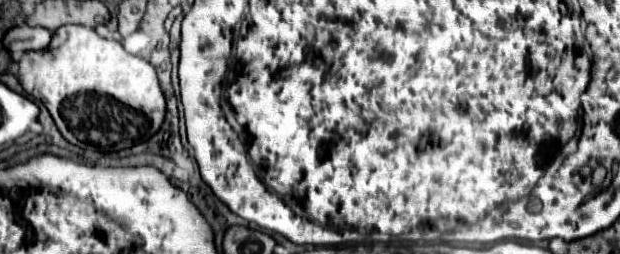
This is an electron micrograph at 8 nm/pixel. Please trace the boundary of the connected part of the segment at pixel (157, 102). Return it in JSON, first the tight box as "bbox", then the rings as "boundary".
{"bbox":[18,27,166,151],"boundary":[[[60,27],[46,49],[26,53],[18,65],[24,91],[40,99],[62,137],[82,149],[122,151],[148,141],[164,123],[166,99],[156,69],[146,59],[126,53],[118,41],[98,37],[90,27]]]}

